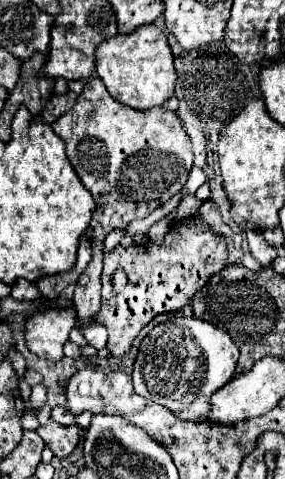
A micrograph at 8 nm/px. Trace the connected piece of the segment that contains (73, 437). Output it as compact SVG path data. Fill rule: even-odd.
M48 421L46 425L42 425L38 431L36 431L42 441L46 443L46 447L50 447L54 451L56 457L64 459L68 457L76 445L80 443L80 435L82 435L82 427L80 425L70 425L70 427L64 427L64 425L58 425L54 421Z

